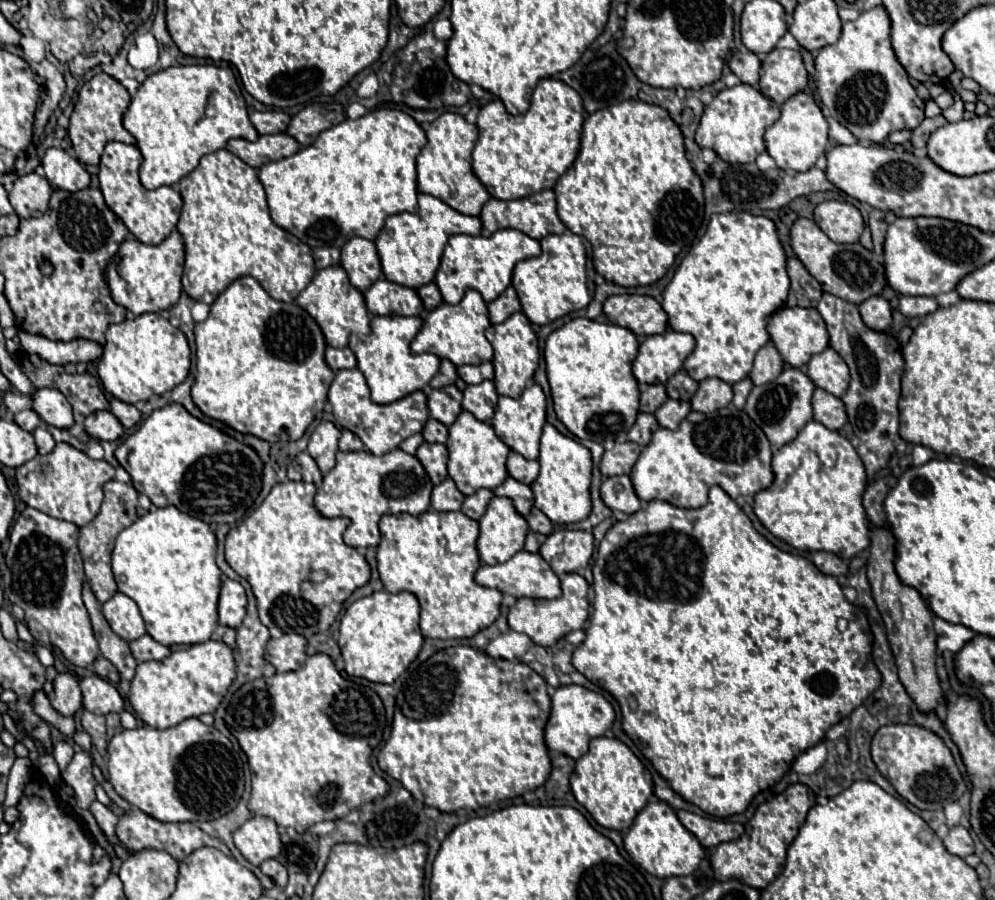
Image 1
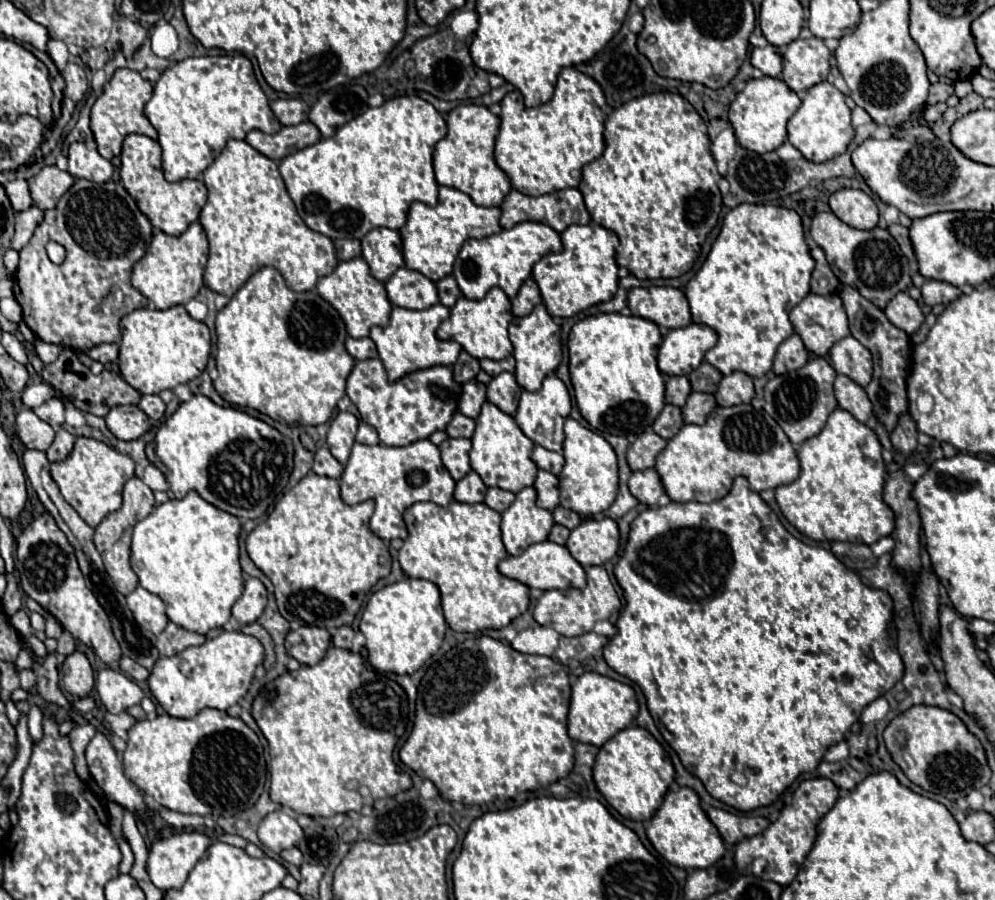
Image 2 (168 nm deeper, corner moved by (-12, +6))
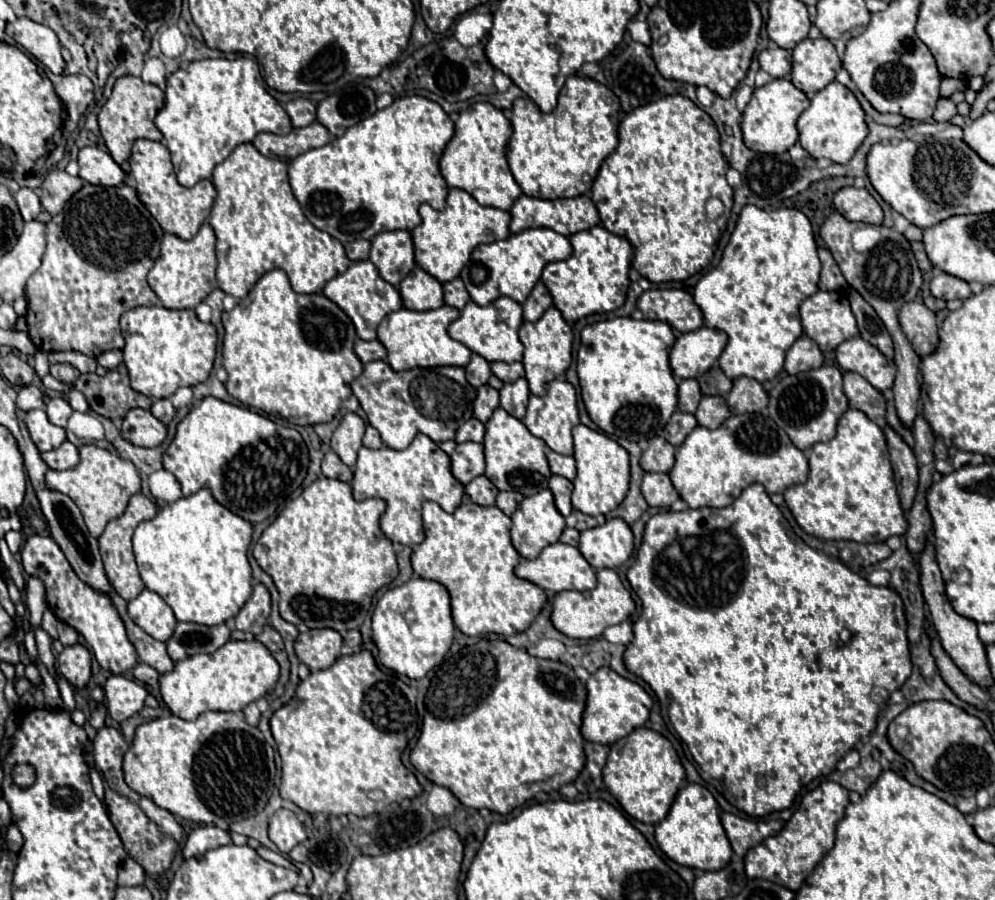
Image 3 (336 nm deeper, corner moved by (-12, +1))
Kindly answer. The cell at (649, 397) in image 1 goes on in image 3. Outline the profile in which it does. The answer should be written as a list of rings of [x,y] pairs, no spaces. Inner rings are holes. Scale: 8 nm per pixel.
[[[684,379],[684,381],[680,381],[680,385],[678,385],[678,397],[680,397],[680,403],[678,403],[680,411],[696,413],[698,403],[702,399],[698,381],[696,379]]]

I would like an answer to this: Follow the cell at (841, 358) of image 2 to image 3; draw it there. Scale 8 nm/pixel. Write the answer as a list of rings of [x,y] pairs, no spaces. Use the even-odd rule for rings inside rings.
[[[852,337],[836,349],[836,359],[842,369],[864,375],[876,389],[888,391],[894,385],[896,363],[884,357],[874,345],[862,337]]]

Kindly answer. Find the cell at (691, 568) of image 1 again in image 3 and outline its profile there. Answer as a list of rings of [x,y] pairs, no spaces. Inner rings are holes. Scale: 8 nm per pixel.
[[[752,483],[750,487],[746,487],[746,489],[742,491],[742,495],[740,495],[732,505],[722,507],[722,509],[704,507],[704,509],[688,509],[688,511],[680,511],[680,513],[676,513],[676,511],[662,511],[662,513],[654,515],[654,517],[646,523],[644,539],[642,539],[642,545],[640,545],[640,549],[638,549],[638,559],[636,559],[636,563],[628,569],[628,581],[630,581],[632,589],[638,593],[638,597],[642,599],[642,615],[640,615],[640,619],[634,623],[634,641],[628,645],[628,649],[626,649],[626,653],[624,653],[626,667],[628,667],[634,675],[638,675],[640,679],[644,679],[644,681],[654,689],[654,693],[656,693],[656,697],[660,699],[660,703],[664,703],[664,707],[668,709],[668,719],[670,719],[670,723],[674,725],[676,733],[680,735],[680,739],[688,745],[688,749],[690,749],[694,761],[698,763],[698,767],[700,767],[700,771],[702,771],[702,773],[700,773],[702,779],[704,779],[706,783],[712,783],[718,791],[730,791],[730,793],[732,793],[732,803],[736,803],[738,809],[746,811],[748,815],[754,815],[754,817],[762,817],[762,815],[768,815],[768,813],[772,813],[772,811],[782,811],[782,809],[792,807],[792,803],[794,803],[798,791],[802,789],[802,785],[810,783],[812,779],[816,779],[816,777],[820,777],[820,775],[830,775],[830,773],[836,769],[836,763],[838,763],[848,751],[854,749],[854,743],[860,741],[860,737],[866,737],[866,735],[870,735],[870,733],[876,729],[876,719],[878,719],[880,711],[884,709],[884,705],[886,705],[890,693],[894,693],[896,689],[900,689],[900,687],[904,685],[904,681],[908,679],[908,675],[912,673],[912,661],[910,661],[910,649],[908,649],[908,637],[906,637],[904,603],[902,603],[900,595],[898,595],[892,587],[874,587],[874,585],[870,585],[864,577],[860,577],[858,573],[850,571],[850,569],[848,569],[844,563],[840,563],[838,559],[828,557],[826,553],[818,553],[818,551],[814,551],[812,547],[808,547],[808,545],[792,531],[792,527],[790,527],[788,521],[784,519],[782,511],[770,501],[770,497],[768,497],[764,485],[760,485],[760,483]],[[692,537],[696,539],[696,545],[694,545],[694,547],[688,547],[688,541],[690,541]],[[896,619],[904,619],[904,629],[896,623]],[[844,631],[850,633],[848,639],[846,639],[846,637],[842,639]]]

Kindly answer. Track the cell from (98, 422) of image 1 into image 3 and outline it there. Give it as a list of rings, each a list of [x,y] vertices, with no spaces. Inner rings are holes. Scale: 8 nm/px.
[[[144,409],[128,411],[122,421],[122,435],[140,447],[158,447],[166,439],[166,433],[166,425]]]

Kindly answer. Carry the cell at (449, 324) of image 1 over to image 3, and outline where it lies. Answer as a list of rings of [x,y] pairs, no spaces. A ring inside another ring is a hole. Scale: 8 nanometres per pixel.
[[[500,297],[492,301],[490,305],[482,307],[474,301],[466,303],[460,317],[448,327],[448,333],[452,339],[464,343],[472,353],[482,355],[486,361],[504,361],[504,363],[516,363],[522,361],[524,345],[518,339],[518,329],[522,325],[522,305],[510,297]]]

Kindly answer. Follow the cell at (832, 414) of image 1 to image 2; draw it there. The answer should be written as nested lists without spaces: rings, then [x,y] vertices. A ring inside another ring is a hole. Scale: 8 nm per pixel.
[[[844,376],[836,378],[834,396],[836,396],[838,408],[850,412],[856,420],[866,422],[872,416],[872,404],[868,402],[868,396],[864,394],[864,388],[856,386],[850,378],[844,378]]]

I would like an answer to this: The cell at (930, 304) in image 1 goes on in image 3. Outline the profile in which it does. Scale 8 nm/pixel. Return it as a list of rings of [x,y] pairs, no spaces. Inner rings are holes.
[[[938,271],[930,283],[930,291],[938,299],[968,299],[972,295],[970,285],[954,275],[948,275],[944,271]]]

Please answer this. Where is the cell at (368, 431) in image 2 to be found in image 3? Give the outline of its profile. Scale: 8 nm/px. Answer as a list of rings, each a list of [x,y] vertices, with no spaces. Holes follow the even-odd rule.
[[[366,425],[364,447],[370,447],[370,449],[378,449],[378,447],[384,447],[384,441],[382,441],[380,433],[378,433],[378,431],[376,431],[372,425]]]

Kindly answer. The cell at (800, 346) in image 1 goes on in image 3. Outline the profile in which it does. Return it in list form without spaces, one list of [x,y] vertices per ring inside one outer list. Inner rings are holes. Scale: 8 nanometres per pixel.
[[[818,291],[810,295],[808,299],[804,299],[800,307],[800,319],[802,319],[804,333],[810,339],[814,339],[822,351],[836,349],[840,343],[858,335],[858,325],[844,291]]]

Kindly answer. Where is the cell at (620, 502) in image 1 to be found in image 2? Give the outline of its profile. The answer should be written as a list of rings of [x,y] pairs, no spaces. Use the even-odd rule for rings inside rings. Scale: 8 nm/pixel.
[[[654,468],[632,472],[632,476],[628,480],[628,490],[638,502],[642,502],[646,506],[656,506],[658,498],[664,494],[662,482]]]

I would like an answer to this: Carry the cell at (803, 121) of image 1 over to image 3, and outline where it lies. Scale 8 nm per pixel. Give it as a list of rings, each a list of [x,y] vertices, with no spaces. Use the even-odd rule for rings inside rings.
[[[832,81],[828,87],[818,91],[810,103],[810,107],[798,119],[800,143],[814,157],[826,157],[834,163],[848,163],[856,149],[868,135],[868,125],[864,121],[864,109],[858,103],[856,95],[838,81]]]

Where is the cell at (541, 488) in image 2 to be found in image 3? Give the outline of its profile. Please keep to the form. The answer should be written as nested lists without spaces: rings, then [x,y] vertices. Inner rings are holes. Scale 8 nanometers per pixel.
[[[554,475],[550,479],[550,491],[554,493],[554,499],[556,499],[556,507],[558,511],[568,517],[570,511],[572,511],[572,501],[570,501],[570,495],[572,495],[572,481],[560,477],[560,475]]]

